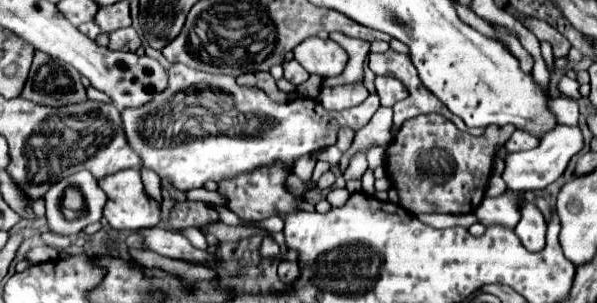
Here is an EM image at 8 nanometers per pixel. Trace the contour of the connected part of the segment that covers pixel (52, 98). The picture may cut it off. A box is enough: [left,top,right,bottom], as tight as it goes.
[21,51,87,107]

